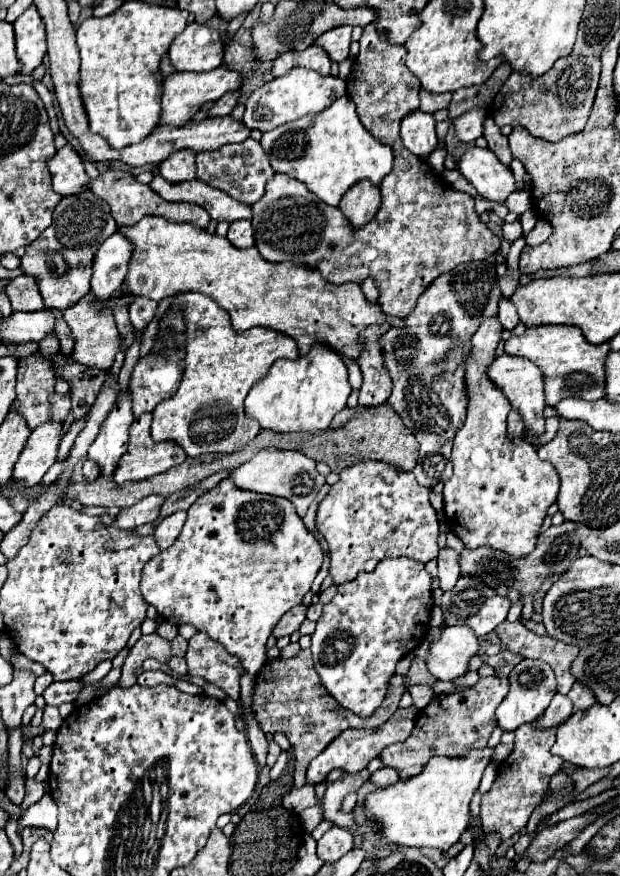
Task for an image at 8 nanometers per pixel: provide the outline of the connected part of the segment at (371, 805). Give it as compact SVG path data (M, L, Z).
M473 749L467 757L433 757L429 763L423 767L419 775L413 779L399 779L395 785L381 787L373 793L367 795L363 801L363 813L369 825L377 827L377 837L395 843L399 847L435 847L441 851L447 851L453 843L459 841L461 833L467 829L467 819L469 819L469 801L473 793L479 787L481 775L485 765L491 761L491 749Z

